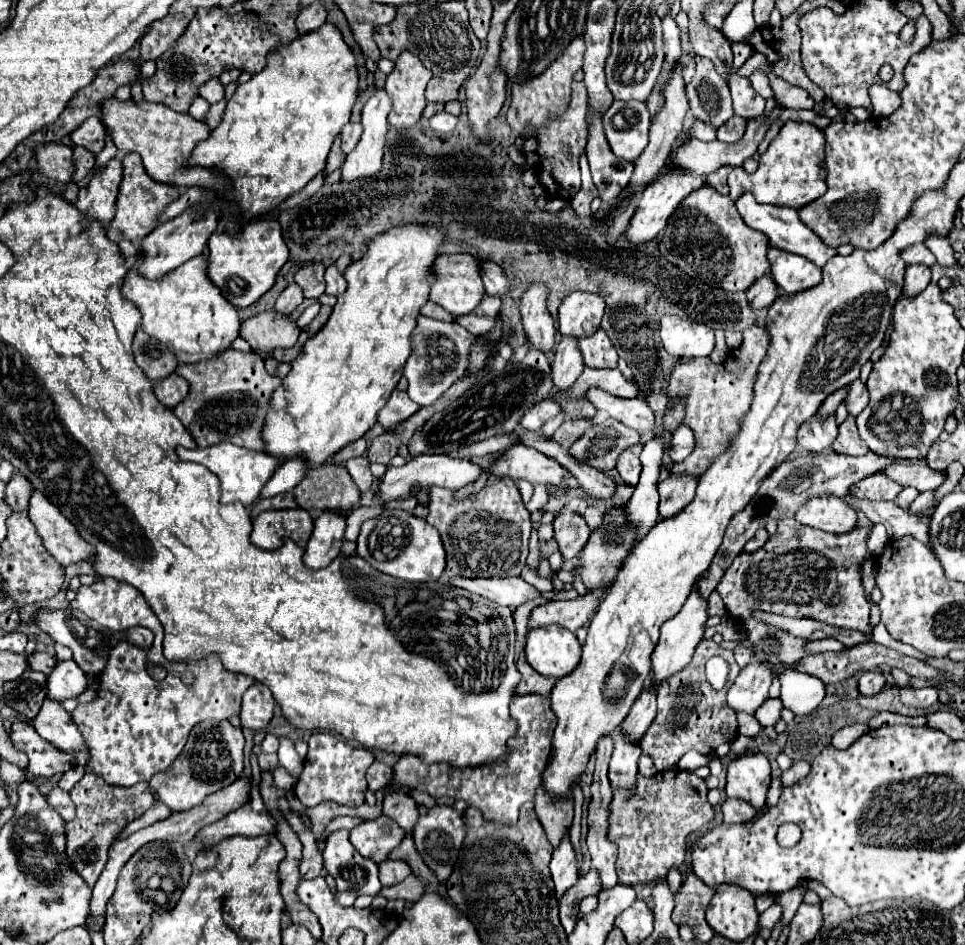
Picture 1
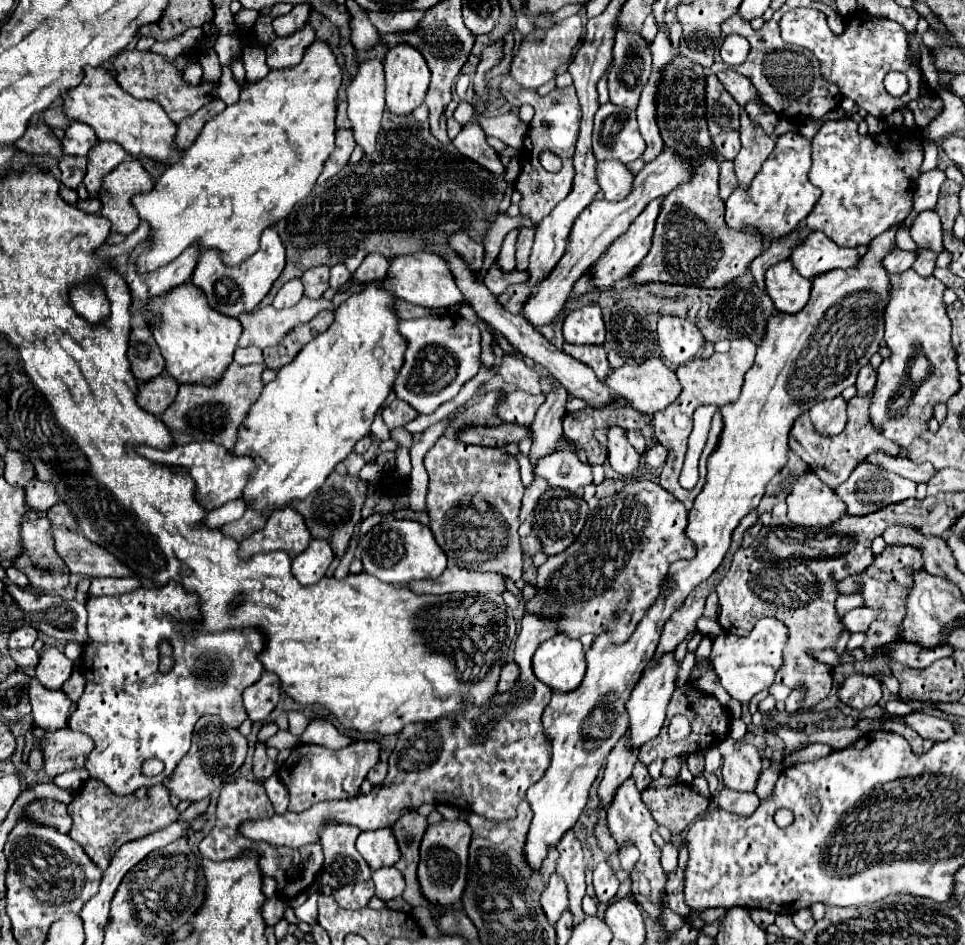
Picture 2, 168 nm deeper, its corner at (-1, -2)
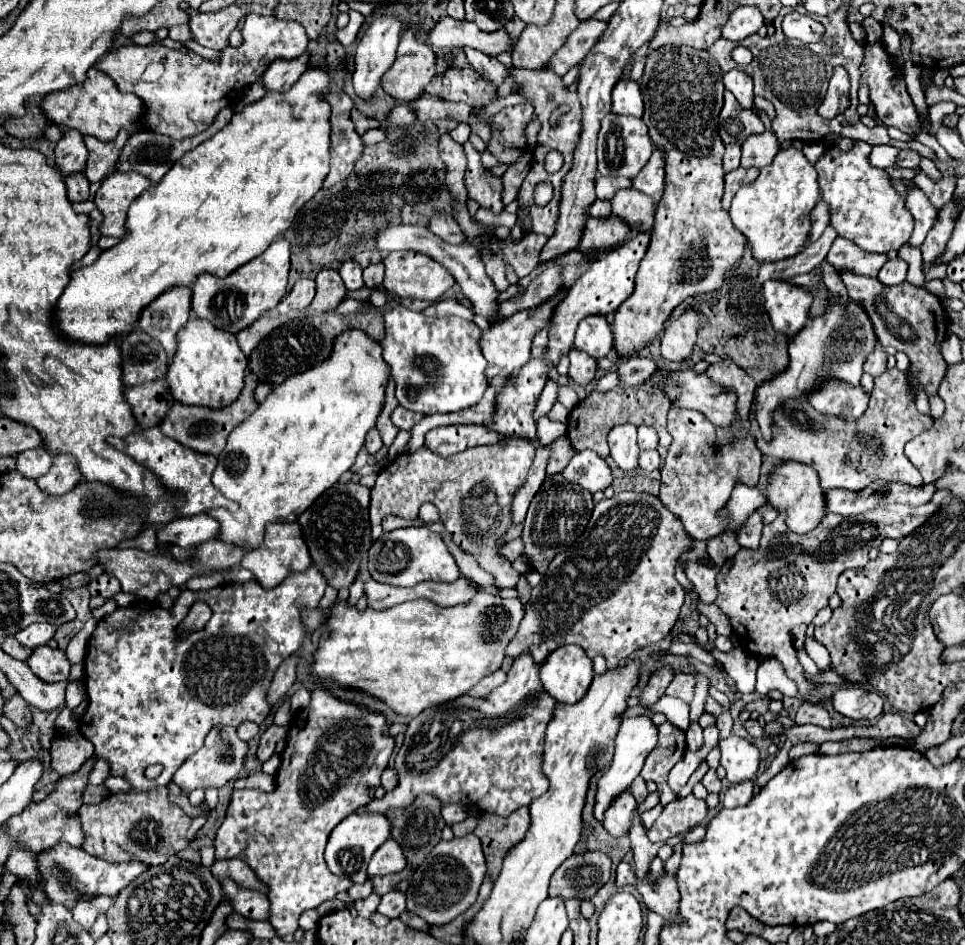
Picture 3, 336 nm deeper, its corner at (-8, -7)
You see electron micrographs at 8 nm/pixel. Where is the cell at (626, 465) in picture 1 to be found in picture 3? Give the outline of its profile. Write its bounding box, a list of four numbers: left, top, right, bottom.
[608,425,640,471]

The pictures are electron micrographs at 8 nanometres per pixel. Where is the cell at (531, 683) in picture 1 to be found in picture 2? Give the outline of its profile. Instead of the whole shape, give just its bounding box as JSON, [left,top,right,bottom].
[499,662,519,692]

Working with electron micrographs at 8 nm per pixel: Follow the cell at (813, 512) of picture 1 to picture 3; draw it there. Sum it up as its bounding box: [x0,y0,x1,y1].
[766,461,826,535]

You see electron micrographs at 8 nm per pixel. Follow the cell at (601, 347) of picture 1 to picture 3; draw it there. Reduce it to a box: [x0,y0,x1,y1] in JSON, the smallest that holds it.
[568,349,596,387]

